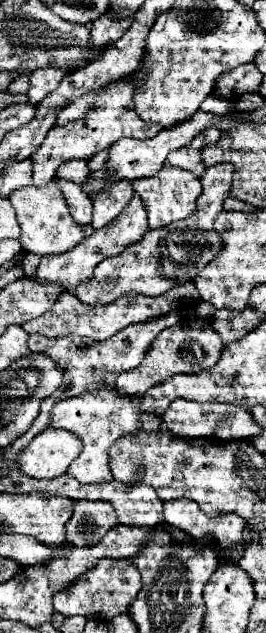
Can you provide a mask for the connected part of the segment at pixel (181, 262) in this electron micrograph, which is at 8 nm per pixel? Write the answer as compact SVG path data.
M219 164L207 168L199 178L203 184L203 194L199 196L199 210L185 218L183 222L173 222L163 230L149 230L135 246L127 246L123 254L115 258L105 258L95 266L93 278L79 284L73 296L85 304L109 304L121 296L161 296L167 290L195 280L197 272L215 258L221 250L221 238L213 228L217 214L221 212L221 202L229 196L229 186L233 178L233 168L229 164Z

